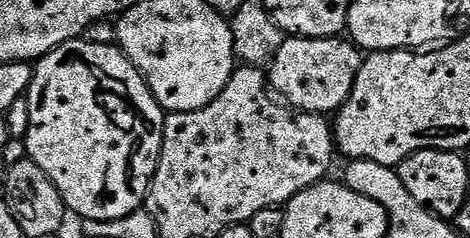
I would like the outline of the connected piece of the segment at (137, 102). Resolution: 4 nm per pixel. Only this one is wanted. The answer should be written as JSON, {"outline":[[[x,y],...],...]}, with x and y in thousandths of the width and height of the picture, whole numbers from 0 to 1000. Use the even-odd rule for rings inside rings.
{"outline":[[[177,155],[168,164],[151,164],[132,189],[123,189],[106,223],[98,223],[74,269],[68,303],[68,349],[60,366],[55,403],[55,437],[60,433],[60,567],[57,597],[57,664],[70,668],[81,693],[81,710],[89,710],[89,727],[98,727],[98,744],[106,744],[106,761],[115,761],[115,777],[123,794],[123,811],[132,828],[138,874],[147,891],[153,887],[162,903],[170,903],[172,924],[198,920],[209,933],[234,933],[240,920],[255,920],[300,882],[309,866],[315,828],[315,782],[323,773],[323,748],[332,723],[332,697],[340,672],[340,630],[345,626],[345,576],[349,571],[349,504],[353,471],[323,399],[323,382],[315,370],[315,345],[300,324],[294,290],[270,239],[262,214],[247,189],[200,189],[187,164]]]}

